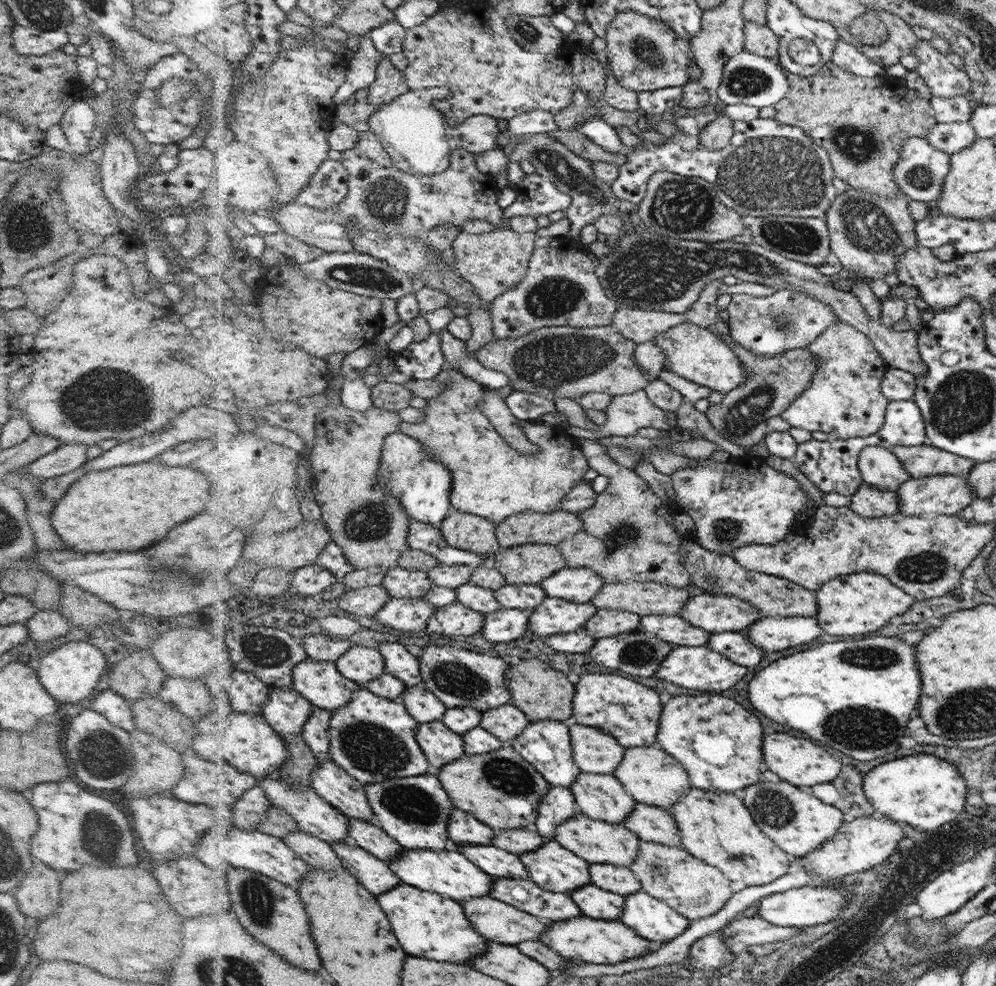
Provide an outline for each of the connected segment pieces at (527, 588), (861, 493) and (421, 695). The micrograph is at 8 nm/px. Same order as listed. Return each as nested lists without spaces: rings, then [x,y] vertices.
[[[540,584],[505,585],[494,591],[502,609],[532,612],[547,598]]]
[[[866,483],[851,496],[849,507],[864,518],[890,517],[900,510],[896,491],[882,490]]]
[[[424,684],[408,686],[401,700],[421,724],[443,720],[449,709],[449,706]]]

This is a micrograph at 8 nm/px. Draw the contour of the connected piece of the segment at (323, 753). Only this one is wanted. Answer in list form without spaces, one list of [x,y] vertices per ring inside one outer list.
[[[316,706],[312,718],[306,723],[303,736],[320,761],[333,760],[330,726],[334,712]]]

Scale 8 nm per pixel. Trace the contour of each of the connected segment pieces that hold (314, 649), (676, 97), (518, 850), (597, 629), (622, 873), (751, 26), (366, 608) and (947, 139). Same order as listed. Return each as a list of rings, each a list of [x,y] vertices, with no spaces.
[[[325,633],[311,634],[303,641],[310,658],[336,664],[354,646],[354,639],[332,637]]]
[[[682,86],[639,92],[637,94],[638,111],[643,117],[658,118],[668,108],[680,105],[682,95]]]
[[[533,828],[497,829],[495,831],[491,845],[516,855],[536,850],[546,843],[546,839]]]
[[[598,609],[584,626],[596,639],[608,638],[622,633],[637,631],[641,625],[642,616],[626,611]]]
[[[589,863],[589,871],[592,875],[591,883],[593,885],[601,887],[602,890],[620,894],[623,898],[641,890],[640,879],[629,867],[610,863]]]
[[[745,21],[745,46],[744,50],[752,51],[757,55],[768,58],[780,56],[780,39],[771,27],[754,22]]]
[[[385,584],[354,589],[340,599],[344,611],[362,617],[376,617],[393,598],[388,595]]]
[[[970,122],[938,123],[926,137],[930,144],[953,156],[973,145],[977,134]]]

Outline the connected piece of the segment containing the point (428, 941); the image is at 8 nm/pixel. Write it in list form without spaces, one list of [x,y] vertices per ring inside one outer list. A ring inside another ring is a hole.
[[[404,882],[396,888],[381,894],[379,901],[393,922],[394,930],[401,939],[405,950],[412,956],[466,965],[469,964],[472,958],[483,954],[489,947],[490,940],[470,922],[460,901],[445,898],[443,894],[422,890],[421,887]]]

